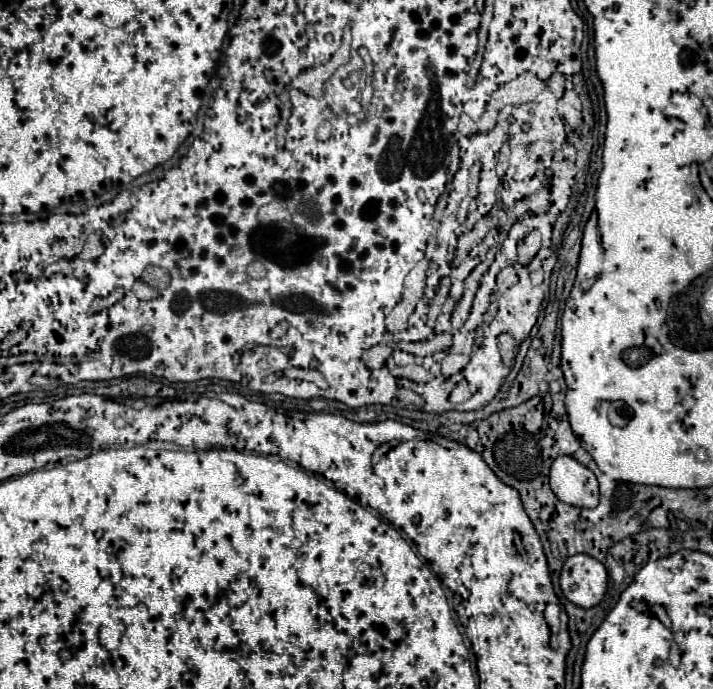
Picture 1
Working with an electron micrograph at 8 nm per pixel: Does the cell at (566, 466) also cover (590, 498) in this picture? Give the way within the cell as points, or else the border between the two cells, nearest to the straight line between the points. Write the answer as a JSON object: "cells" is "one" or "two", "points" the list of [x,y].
{"cells":"one","points":[[589,499]]}

